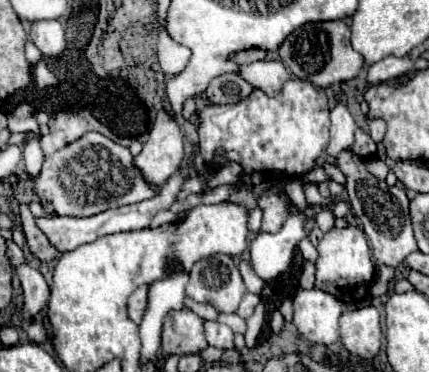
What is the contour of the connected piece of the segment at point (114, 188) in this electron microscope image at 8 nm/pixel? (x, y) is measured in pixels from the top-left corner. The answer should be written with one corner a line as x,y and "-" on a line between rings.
94,131
84,133
78,141
46,157
40,175
28,179
32,191
40,197
40,203
52,205
56,215
66,217
92,217
108,207
140,203
158,195
156,187
148,183
142,171
134,165
132,153

